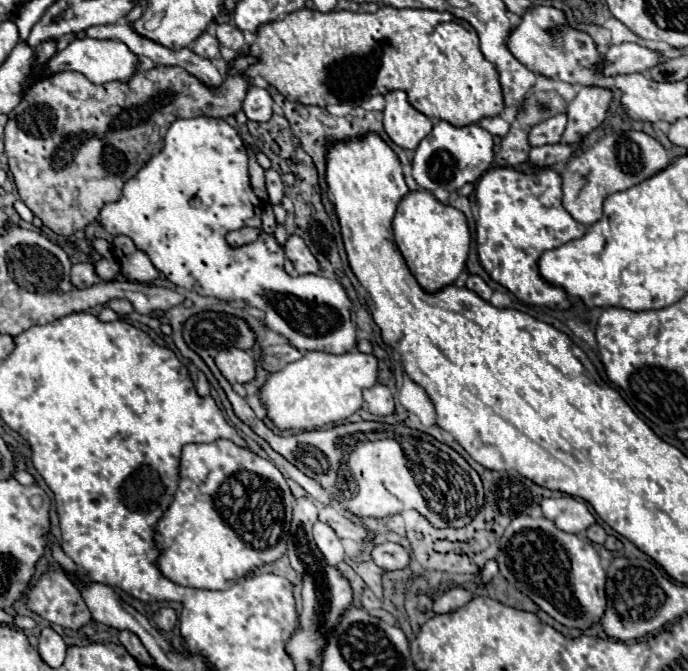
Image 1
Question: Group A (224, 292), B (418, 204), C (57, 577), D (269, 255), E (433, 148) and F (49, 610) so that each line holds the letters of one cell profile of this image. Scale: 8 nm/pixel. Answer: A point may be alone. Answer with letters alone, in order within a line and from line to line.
A D
B
C F
E

